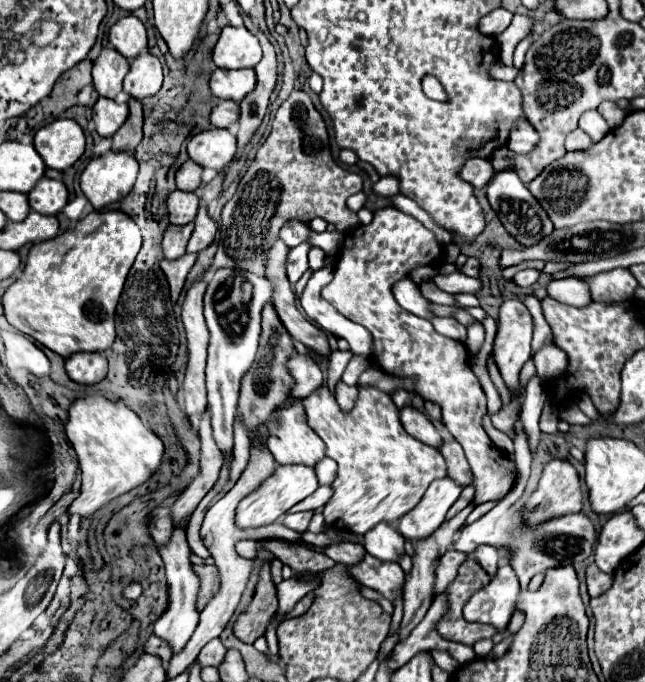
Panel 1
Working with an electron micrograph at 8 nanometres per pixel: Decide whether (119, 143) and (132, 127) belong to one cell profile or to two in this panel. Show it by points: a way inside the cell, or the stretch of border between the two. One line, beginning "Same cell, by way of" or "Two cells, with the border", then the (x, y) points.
Same cell, by way of (127, 136)

